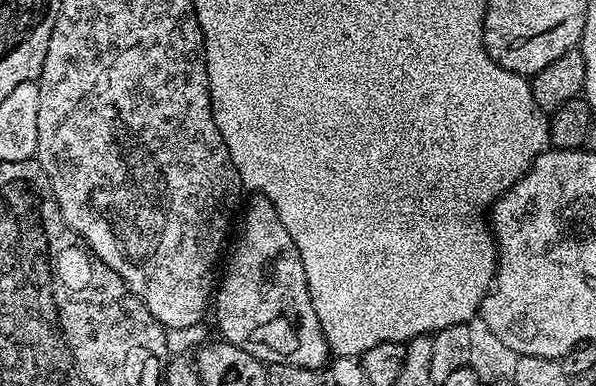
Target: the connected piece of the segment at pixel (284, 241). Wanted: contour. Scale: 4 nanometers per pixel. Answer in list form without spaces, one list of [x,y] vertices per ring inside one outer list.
[[[259,195],[251,199],[253,201],[249,203],[248,210],[247,205],[243,210],[244,226],[241,227],[240,238],[236,241],[236,254],[227,258],[226,268],[214,293],[214,313],[216,309],[219,336],[234,347],[242,347],[242,351],[254,355],[268,365],[286,363],[294,367],[323,370],[323,365],[330,358],[330,350],[322,331],[322,323],[318,323],[318,314],[314,312],[314,303],[310,303],[310,287],[306,287],[306,267],[302,267],[302,255],[298,255],[298,247],[294,247],[290,231],[286,231],[282,219],[278,219],[274,203]]]

